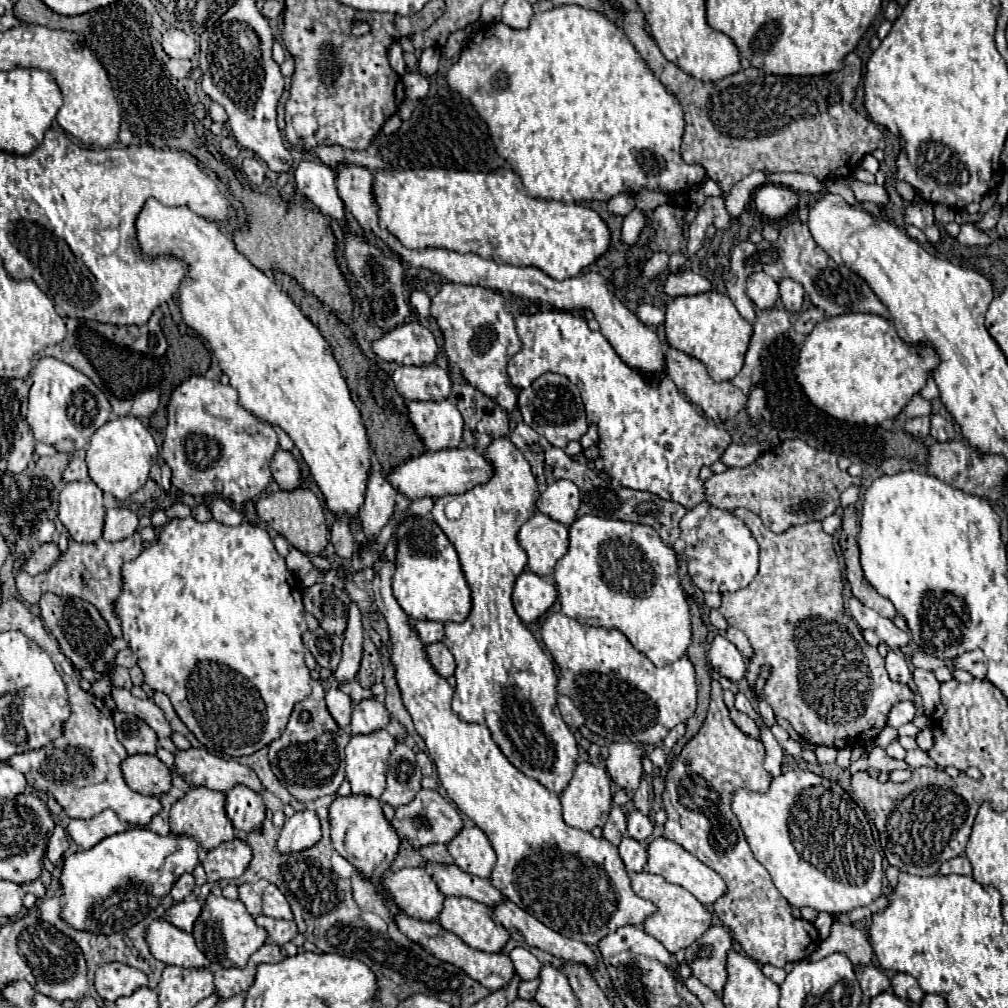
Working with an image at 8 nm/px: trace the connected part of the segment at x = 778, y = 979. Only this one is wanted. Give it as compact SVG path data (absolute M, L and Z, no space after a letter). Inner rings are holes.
M764 964L764 966L762 966L762 972L764 972L764 976L768 976L768 978L770 978L772 982L776 982L776 984L782 984L784 978L786 978L786 972L784 972L782 968L772 966L772 964Z

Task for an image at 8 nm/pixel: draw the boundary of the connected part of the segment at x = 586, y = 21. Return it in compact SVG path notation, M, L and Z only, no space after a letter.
M556 6L546 12L536 12L530 18L530 26L526 30L512 30L506 24L498 22L490 28L482 28L474 34L474 38L468 42L468 46L462 50L460 60L448 70L448 86L458 92L462 98L466 98L474 110L480 114L480 118L488 124L490 138L496 146L496 152L510 162L512 170L522 178L522 184L526 188L526 194L532 198L544 198L544 200L560 200L560 202L592 202L592 200L610 200L616 194L628 192L636 194L640 188L672 194L672 192L686 192L692 184L704 182L704 170L702 166L686 164L680 156L680 140L684 130L684 116L678 100L666 92L662 82L654 78L652 70L646 66L642 56L636 52L628 36L610 22L604 14L596 10L588 10L582 6Z

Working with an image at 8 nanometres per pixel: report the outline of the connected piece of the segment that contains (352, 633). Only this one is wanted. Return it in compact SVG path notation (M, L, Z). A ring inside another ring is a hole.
M350 602L348 628L344 632L344 644L342 644L342 660L338 664L338 670L334 672L336 682L342 684L346 680L352 680L358 674L360 660L362 660L362 642L364 642L362 612L354 602Z

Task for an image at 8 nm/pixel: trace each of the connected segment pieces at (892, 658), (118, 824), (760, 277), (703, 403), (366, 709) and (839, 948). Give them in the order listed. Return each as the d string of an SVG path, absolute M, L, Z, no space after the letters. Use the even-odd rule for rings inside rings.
M888 650L888 656L886 656L886 668L888 668L888 674L894 682L902 682L906 684L910 680L910 670L908 670L908 664L906 664L906 658L902 652L898 650Z
M104 810L102 814L90 820L70 820L68 834L70 838L84 850L98 844L102 838L126 832L128 824L122 822L112 810Z
M754 272L746 282L746 294L758 308L772 308L778 300L778 284L764 272Z
M668 350L666 352L666 374L668 378L678 386L678 390L682 394L688 396L690 402L694 402L696 406L702 408L702 412L716 420L716 422L724 422L724 420L732 420L744 406L746 406L746 400L744 400L744 394L732 384L732 382L714 382L708 372L706 372L706 366L702 362L698 362L696 358L680 352L680 350Z
M362 700L358 706L354 706L350 732L352 734L370 734L376 730L386 728L390 722L390 714L384 708L384 704L376 700Z
M844 922L832 924L828 942L822 942L808 960L816 962L834 952L846 954L854 966L860 966L860 964L868 966L872 960L872 946L868 938L860 930L856 930L852 924L844 924Z

